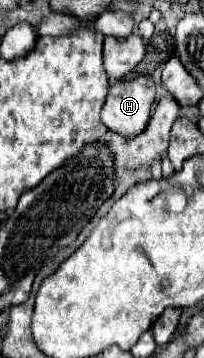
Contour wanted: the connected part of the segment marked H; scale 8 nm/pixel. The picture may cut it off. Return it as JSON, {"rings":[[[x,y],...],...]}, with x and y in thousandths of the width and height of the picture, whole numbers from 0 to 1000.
{"rings":[[[716,209],[559,232],[490,316],[500,344],[529,355],[529,366],[627,388],[647,377],[686,377],[686,366],[706,366],[725,349],[755,265],[755,226]]]}

